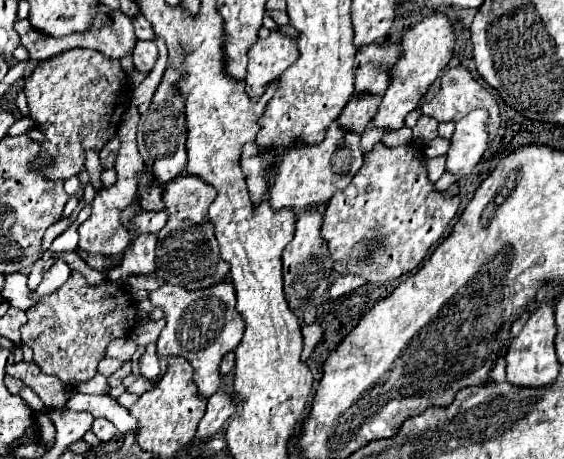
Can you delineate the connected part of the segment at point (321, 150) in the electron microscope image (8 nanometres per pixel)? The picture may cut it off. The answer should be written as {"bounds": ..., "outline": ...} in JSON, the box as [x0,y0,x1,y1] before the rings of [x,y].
{"bounds":[271,120,363,214],"outline":[[[333,120],[325,132],[325,138],[319,144],[295,142],[295,146],[287,146],[287,150],[283,150],[281,154],[275,186],[271,188],[271,206],[275,210],[289,206],[295,210],[295,214],[299,214],[307,206],[327,204],[331,194],[335,190],[343,190],[363,164],[359,140],[359,132],[345,130],[337,120]]]}

